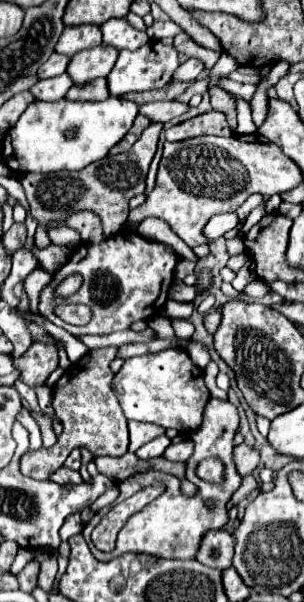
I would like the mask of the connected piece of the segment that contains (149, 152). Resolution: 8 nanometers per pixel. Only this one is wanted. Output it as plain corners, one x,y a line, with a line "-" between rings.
153,122
149,128
145,128
141,138
133,144
129,152
117,154
117,156
105,156
103,160
97,160
77,172
51,172
51,174
27,172
19,176
27,192
31,214
39,224
47,228
49,240
53,244
63,244
63,246
67,246
67,242
77,242
77,246
81,244
81,236
77,234
77,230
71,230
67,226
49,228
49,222
63,220
77,210
93,210
95,214
99,214
105,236
115,236
123,230
129,214
129,200
145,192
145,176
155,156
161,130
163,130
163,124

